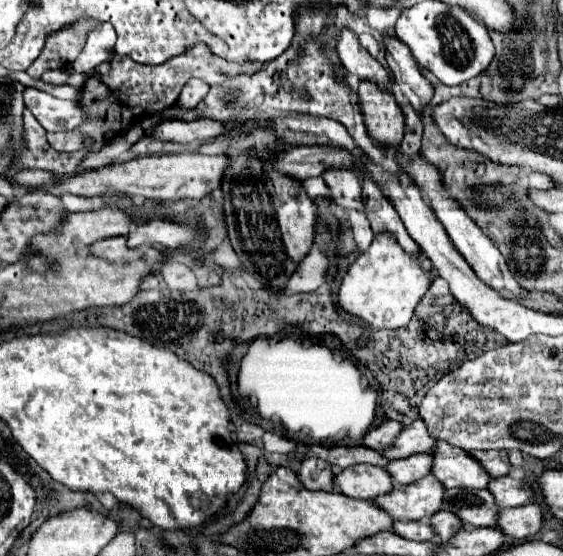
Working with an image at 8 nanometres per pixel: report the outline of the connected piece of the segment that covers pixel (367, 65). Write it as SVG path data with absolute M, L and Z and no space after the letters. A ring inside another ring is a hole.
M349 29L339 31L337 53L339 53L343 67L347 69L347 73L353 79L371 79L377 85L381 85L383 89L391 87L391 81L389 81L383 65L377 59L373 59L367 53L367 49L361 47L361 43L353 31L349 31Z

